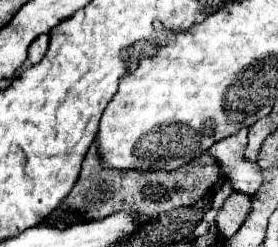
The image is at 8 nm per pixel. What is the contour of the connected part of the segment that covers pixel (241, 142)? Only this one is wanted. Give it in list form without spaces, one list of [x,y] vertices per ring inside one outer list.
[[[240,128],[236,134],[222,138],[220,142],[208,148],[208,154],[220,166],[222,176],[236,186],[238,192],[252,196],[262,182],[262,170],[256,162],[248,162],[244,158],[244,150],[248,146],[248,128]]]

